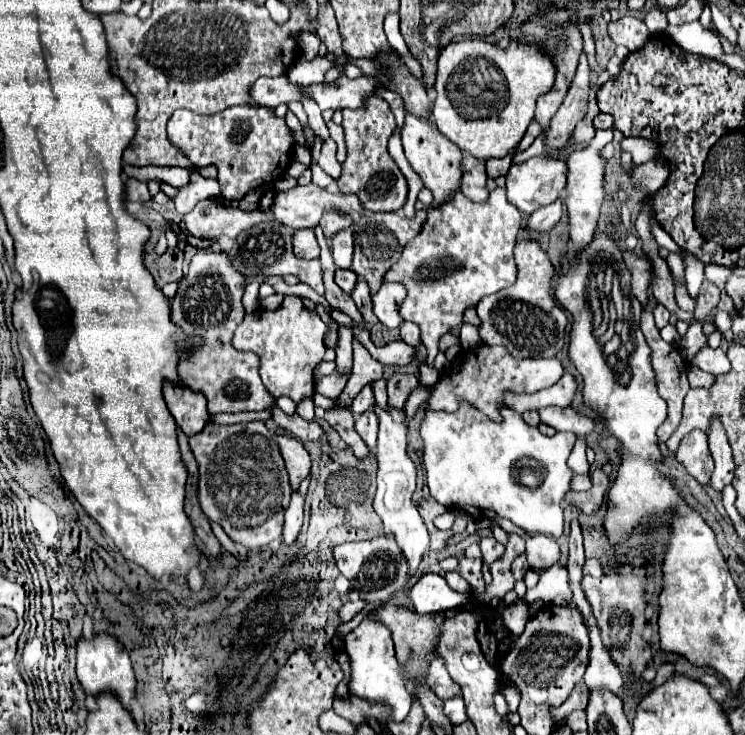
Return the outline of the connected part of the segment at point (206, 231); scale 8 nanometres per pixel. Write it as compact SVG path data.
M201 201L197 207L183 217L185 229L193 237L218 240L222 235L236 238L247 227L253 227L261 221L273 221L271 211L239 211L239 209L225 209L217 207L211 201Z

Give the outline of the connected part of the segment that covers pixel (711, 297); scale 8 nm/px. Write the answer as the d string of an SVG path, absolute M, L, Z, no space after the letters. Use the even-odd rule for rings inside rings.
M703 281L699 295L695 297L695 319L701 323L709 323L709 311L715 309L719 303L719 289L709 281Z

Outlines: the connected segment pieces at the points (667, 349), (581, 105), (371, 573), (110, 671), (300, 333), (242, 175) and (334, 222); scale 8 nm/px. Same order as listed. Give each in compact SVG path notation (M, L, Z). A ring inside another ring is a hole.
M645 311L645 313L641 315L641 331L643 331L643 335L645 335L645 339L647 339L647 343L649 343L651 351L653 351L653 369L655 369L655 375L657 375L659 393L661 393L661 397L663 397L663 399L667 401L667 405L669 405L669 415L667 415L665 423L659 427L659 431L657 431L659 441L665 443L665 441L673 435L673 431L679 427L679 423L681 423L683 399L685 399L685 395L687 395L687 391L689 391L689 381L687 381L689 363L681 357L681 353L679 353L679 349L677 349L675 345L671 345L671 343L667 343L667 341L661 339L659 329L655 327L655 321L653 321L653 313Z
M585 53L579 59L579 67L577 73L573 77L573 83L561 103L561 107L557 109L557 113L553 115L551 123L545 129L545 147L563 147L573 131L573 127L577 125L579 119L585 117L587 113L587 97L589 97L589 63L585 59Z
M381 535L371 541L359 541L359 543L341 543L333 547L333 559L337 563L337 569L341 575L345 575L351 583L351 591L359 593L359 599L371 603L371 601L387 601L397 589L403 587L403 583L409 577L409 567L405 557L401 555L397 543L393 537Z
M97 633L91 639L79 639L79 643L77 643L77 677L87 695L97 697L101 693L111 693L117 697L117 701L123 703L123 707L127 711L131 711L131 701L135 697L137 681L135 681L129 653L123 649L123 645L115 637Z
M285 297L281 307L275 311L261 309L257 313L245 315L243 323L233 335L233 347L237 347L237 351L253 351L259 355L259 375L275 399L289 397L299 403L315 395L313 369L323 360L327 351L327 329L327 323L323 323L315 311L305 309L299 297Z
M235 105L219 115L197 115L187 109L177 109L167 123L169 141L185 153L193 167L201 169L217 165L221 195L227 201L241 201L247 191L275 181L291 163L295 137L285 119L277 117L267 107Z
M329 211L321 217L321 227L325 237L333 237L337 231L351 227L351 217L349 215L337 215L337 211Z

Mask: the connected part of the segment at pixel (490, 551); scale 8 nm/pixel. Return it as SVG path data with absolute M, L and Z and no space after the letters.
M485 537L481 539L481 553L483 553L483 561L489 565L493 561L497 561L503 553L505 553L505 547L501 543L497 543L493 537Z

